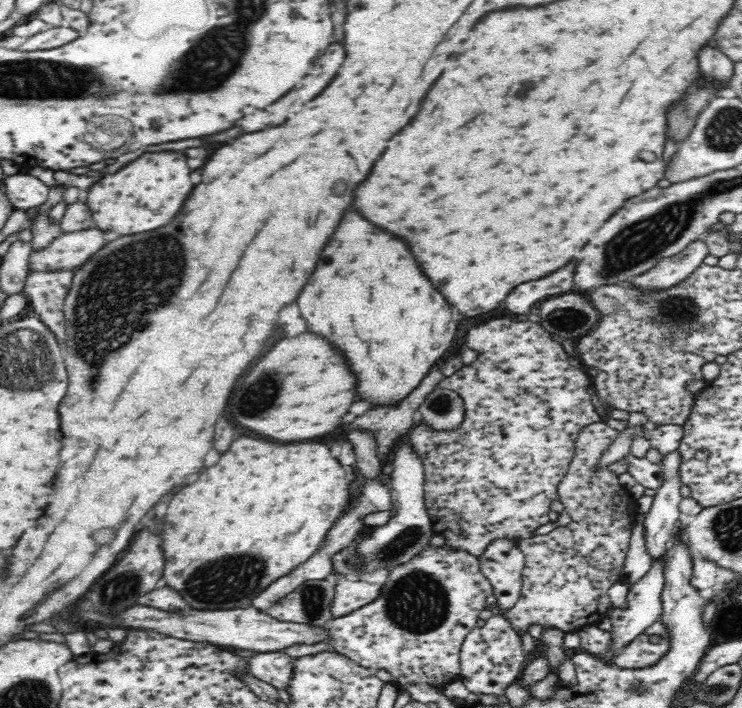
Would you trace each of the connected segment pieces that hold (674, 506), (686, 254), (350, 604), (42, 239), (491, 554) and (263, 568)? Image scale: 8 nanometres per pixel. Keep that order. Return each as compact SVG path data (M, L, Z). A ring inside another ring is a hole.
M677 451L661 461L665 482L655 492L650 510L643 516L643 533L647 553L653 564L661 560L667 551L666 544L673 538L677 528L680 502L680 477L678 477L679 456Z
M698 240L678 254L661 258L654 268L632 278L632 281L638 287L646 289L670 288L686 280L694 270L703 267L703 260L708 256L708 246L702 240Z
M332 571L329 578L334 581L335 594L332 600L332 613L339 617L353 610L362 608L365 604L374 602L382 596L383 584L366 581L350 581L344 573Z
M36 206L28 208L25 211L26 221L28 221L29 230L32 233L30 244L33 252L46 250L50 244L62 237L63 232L61 220L51 218L51 210L46 206Z
M496 540L479 556L481 573L491 582L502 609L514 606L520 598L524 563L516 540Z
M240 436L216 464L204 468L192 484L180 488L166 516L166 570L170 586L186 596L188 606L204 610L247 607L274 580L308 560L352 502L351 470L332 455L329 443L280 444L260 436Z

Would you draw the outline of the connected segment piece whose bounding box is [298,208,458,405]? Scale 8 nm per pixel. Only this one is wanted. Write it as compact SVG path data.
M348 208L338 224L338 228L334 230L330 242L326 244L326 248L322 250L322 258L318 262L318 268L314 270L314 274L310 276L310 282L306 284L306 288L302 290L300 298L298 298L298 306L302 310L302 316L308 320L308 326L312 332L320 332L324 334L326 338L330 338L332 342L338 344L338 348L342 348L348 356L348 360L352 362L352 370L358 372L358 378L360 378L360 398L368 398L370 402L374 402L376 405L394 405L393 402L402 400L425 376L430 370L430 367L436 363L436 360L452 346L454 342L455 332L458 330L458 323L454 322L452 318L452 306L448 304L448 300L434 288L432 280L426 276L426 272L422 270L422 266L418 264L418 260L414 258L414 252L410 248L410 244L388 232L388 230L380 230L380 226L372 224L368 218L364 218L358 210L354 208Z

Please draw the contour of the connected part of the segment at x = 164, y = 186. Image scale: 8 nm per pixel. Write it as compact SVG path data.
M160 150L142 154L114 176L106 176L92 186L88 202L96 224L106 232L116 230L120 234L148 232L168 224L182 210L186 198L194 190L190 174L192 170L182 152Z

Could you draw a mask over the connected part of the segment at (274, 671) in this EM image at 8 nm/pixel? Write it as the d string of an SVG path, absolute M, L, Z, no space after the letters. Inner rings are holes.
M283 651L256 653L248 660L249 673L276 688L286 691L291 686L294 661Z

